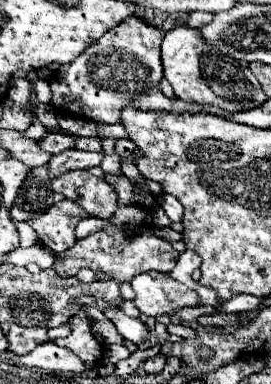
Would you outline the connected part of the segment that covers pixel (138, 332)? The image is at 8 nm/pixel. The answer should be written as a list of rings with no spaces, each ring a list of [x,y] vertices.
[[[108,307],[108,309],[104,309],[104,315],[116,325],[118,333],[120,333],[124,339],[132,341],[132,343],[142,343],[144,339],[150,337],[148,327],[146,327],[140,319],[126,317],[120,309],[112,309],[112,307]]]

